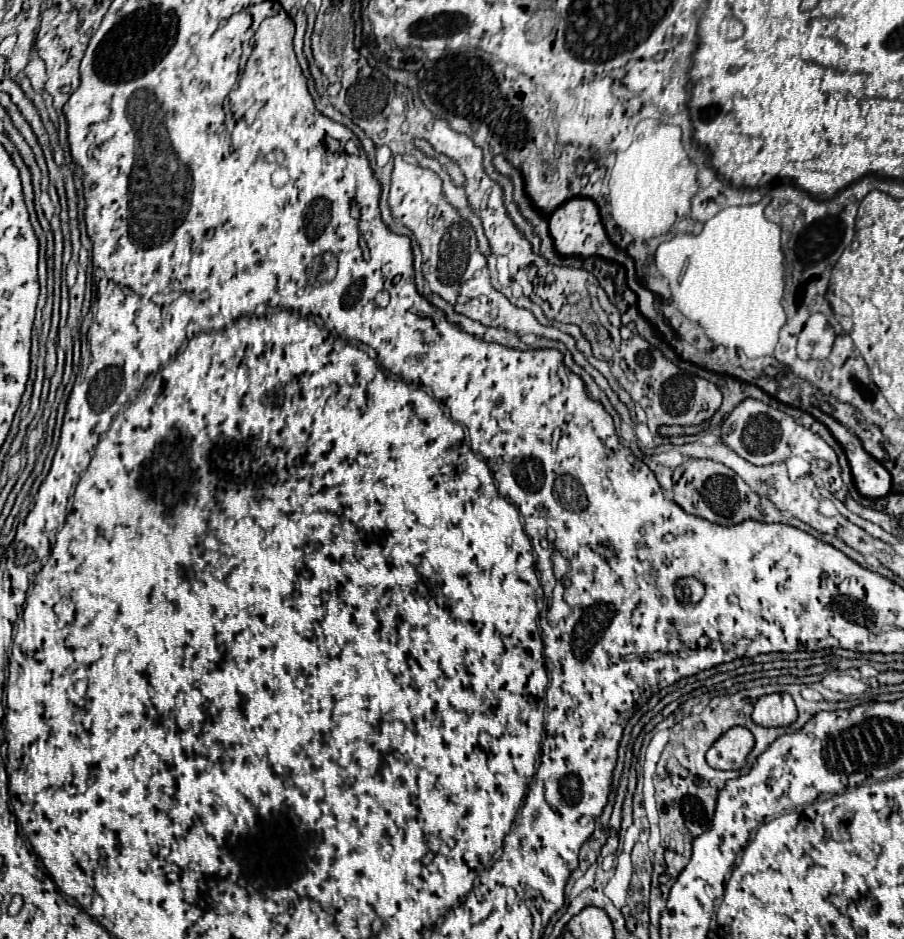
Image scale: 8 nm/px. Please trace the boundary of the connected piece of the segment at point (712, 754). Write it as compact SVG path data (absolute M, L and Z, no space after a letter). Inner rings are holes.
M730 729L724 733L706 753L706 761L712 769L720 771L740 771L746 767L746 757L754 747L754 735L744 729Z

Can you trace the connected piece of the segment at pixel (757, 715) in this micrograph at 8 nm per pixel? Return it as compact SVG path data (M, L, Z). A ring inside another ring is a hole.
M774 693L756 701L752 719L762 727L788 727L798 719L798 711L788 693Z

